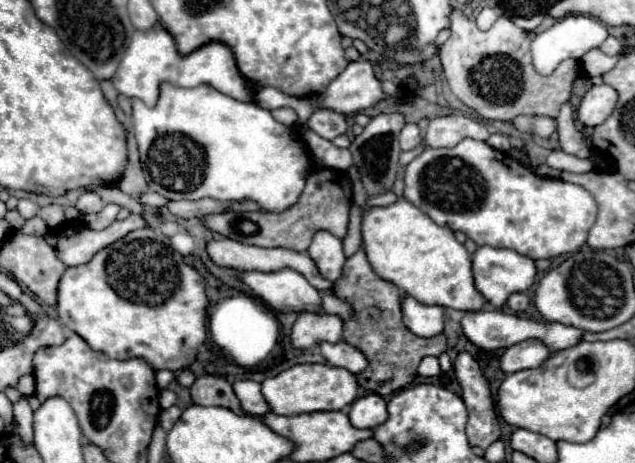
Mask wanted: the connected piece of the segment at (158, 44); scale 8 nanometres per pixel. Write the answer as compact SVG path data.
M155 26L149 32L133 34L131 44L111 80L119 94L125 94L129 98L141 98L147 106L157 104L157 92L159 92L161 80L169 80L171 84L177 84L183 88L211 84L219 92L223 92L235 100L243 100L243 102L249 102L253 98L245 84L245 78L237 72L233 52L229 52L229 48L225 44L209 42L209 44L205 44L205 48L197 48L195 52L183 56L177 52L173 36L167 30L163 30L161 26Z

